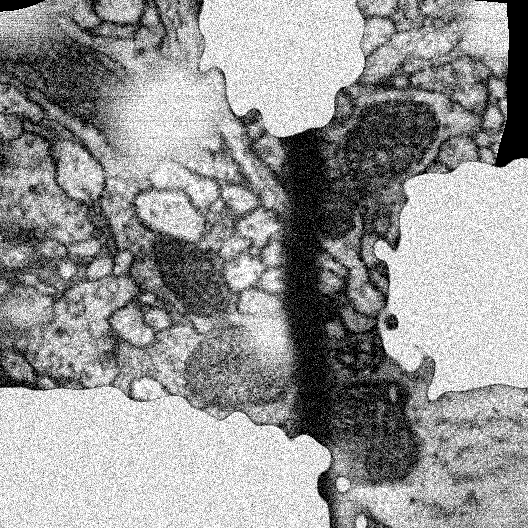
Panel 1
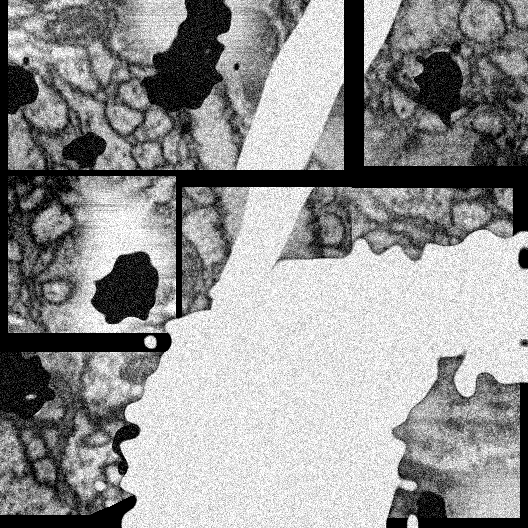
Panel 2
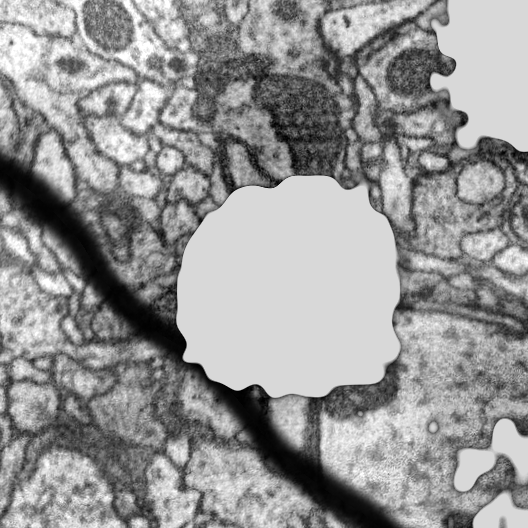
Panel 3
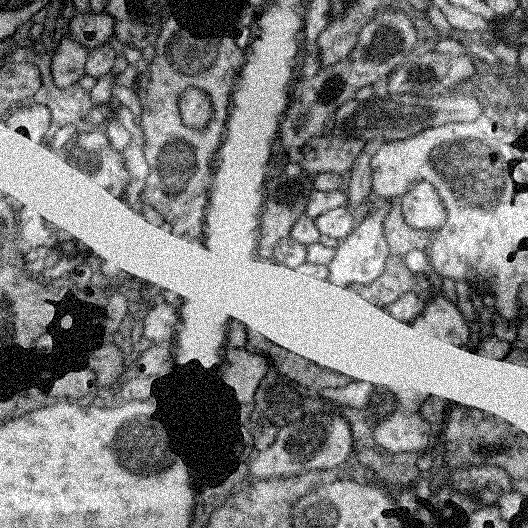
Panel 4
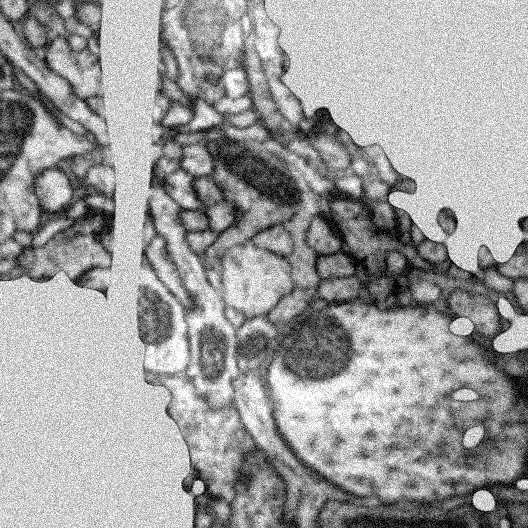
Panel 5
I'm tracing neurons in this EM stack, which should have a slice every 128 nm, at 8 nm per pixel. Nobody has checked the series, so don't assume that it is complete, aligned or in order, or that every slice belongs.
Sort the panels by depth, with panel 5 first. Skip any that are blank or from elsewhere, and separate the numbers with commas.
5, 4, 2, 3, 1

